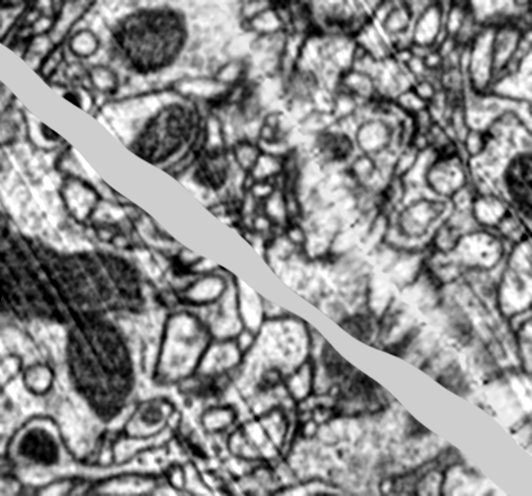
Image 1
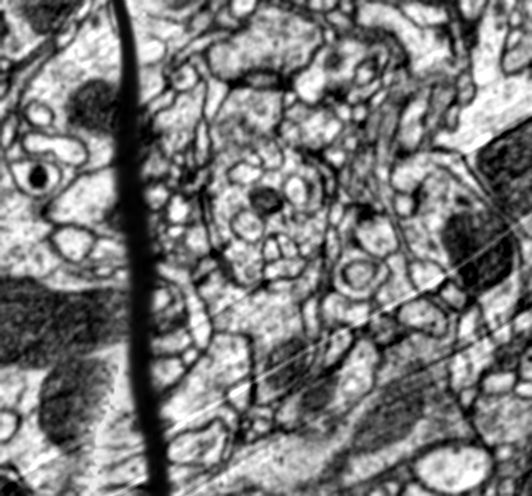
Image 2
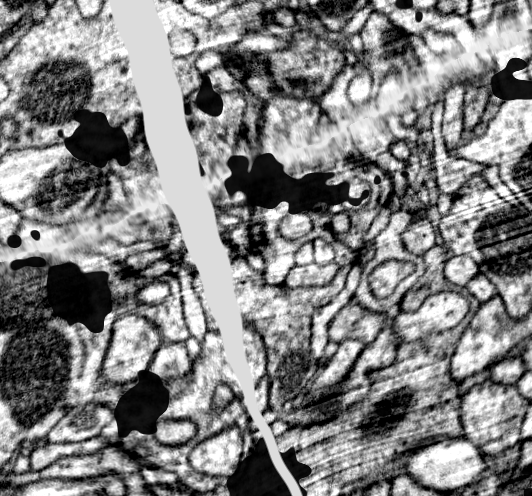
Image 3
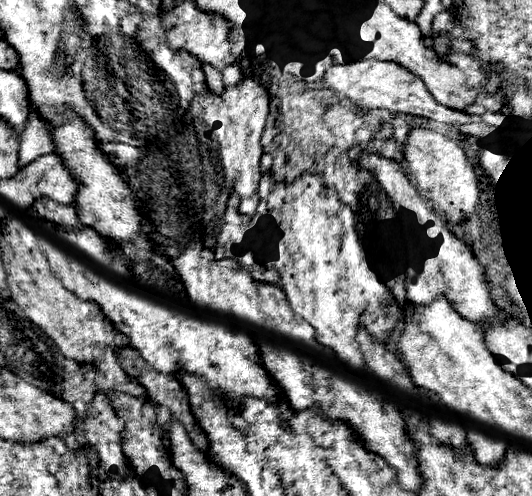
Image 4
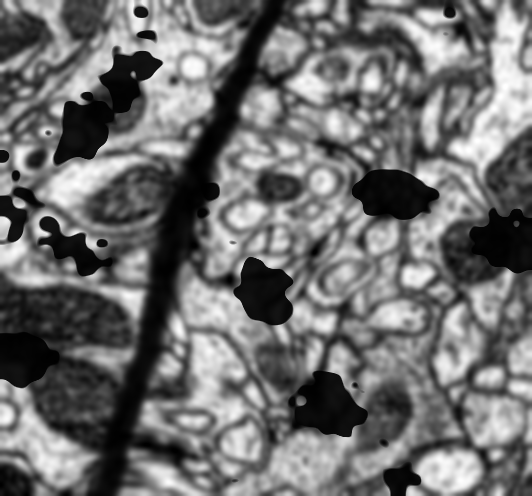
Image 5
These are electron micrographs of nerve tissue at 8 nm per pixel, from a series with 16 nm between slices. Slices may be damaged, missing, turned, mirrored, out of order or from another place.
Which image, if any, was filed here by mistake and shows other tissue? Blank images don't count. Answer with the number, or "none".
4

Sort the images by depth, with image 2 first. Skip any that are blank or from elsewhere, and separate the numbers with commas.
2, 5, 1, 3

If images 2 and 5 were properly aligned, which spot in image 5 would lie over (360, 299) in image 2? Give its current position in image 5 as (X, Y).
(330, 305)

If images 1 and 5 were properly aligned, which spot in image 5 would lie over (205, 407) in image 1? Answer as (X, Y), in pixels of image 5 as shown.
(165, 408)

